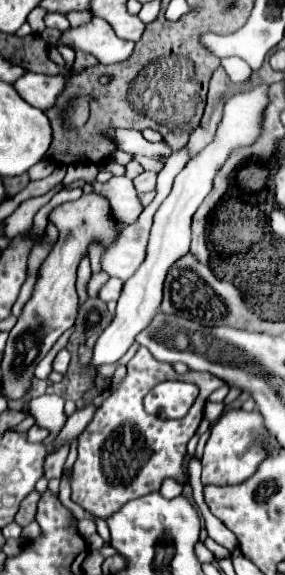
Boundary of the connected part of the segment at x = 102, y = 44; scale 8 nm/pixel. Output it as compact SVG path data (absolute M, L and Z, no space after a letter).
M92 18L90 24L64 30L58 44L82 48L84 52L92 54L102 64L122 62L134 50L134 42L118 38L112 26L104 22L104 18Z

